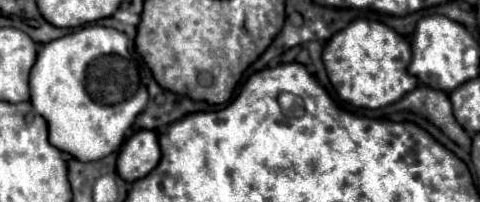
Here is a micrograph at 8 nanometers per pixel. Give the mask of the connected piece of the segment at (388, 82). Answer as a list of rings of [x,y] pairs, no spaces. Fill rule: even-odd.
[[[371,20],[351,22],[345,30],[337,32],[323,50],[323,62],[335,92],[343,102],[357,108],[383,108],[411,92],[417,86],[417,78],[407,70],[409,58],[409,42],[393,28]]]

